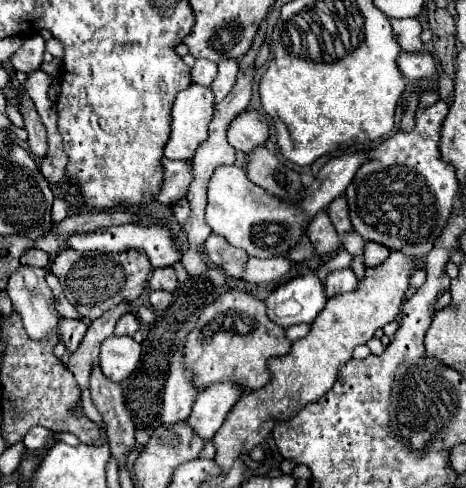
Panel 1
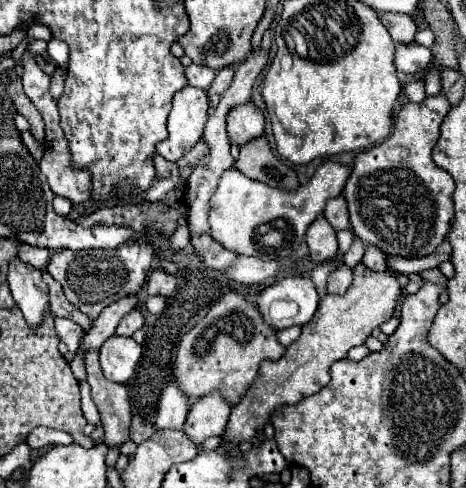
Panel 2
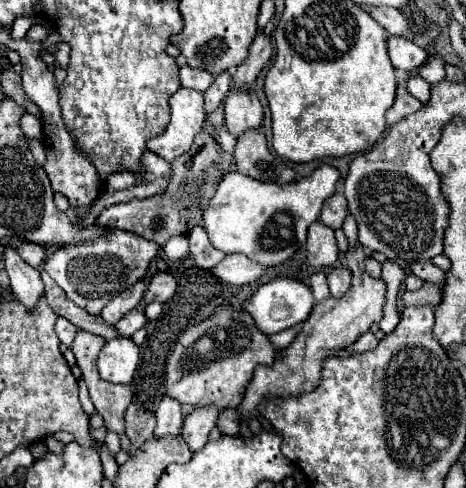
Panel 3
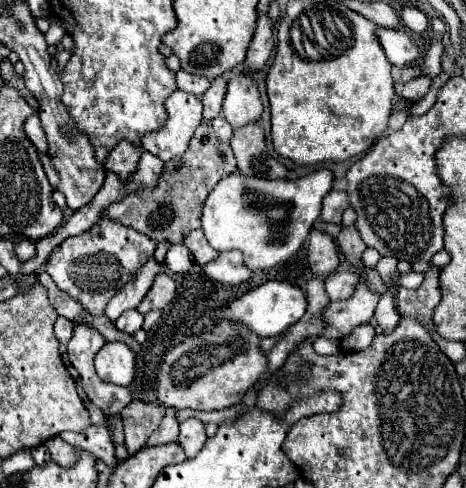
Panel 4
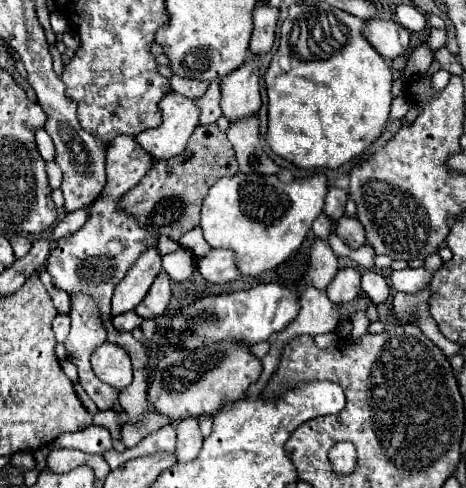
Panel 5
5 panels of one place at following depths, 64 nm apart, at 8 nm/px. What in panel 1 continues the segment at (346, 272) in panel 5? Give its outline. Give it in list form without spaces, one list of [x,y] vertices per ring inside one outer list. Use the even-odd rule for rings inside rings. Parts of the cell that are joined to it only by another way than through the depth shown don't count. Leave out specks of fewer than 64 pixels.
[[[346,268],[346,270],[334,270],[334,272],[330,272],[324,284],[326,284],[328,296],[338,296],[338,294],[356,290],[358,280],[356,280],[354,272],[350,268]]]

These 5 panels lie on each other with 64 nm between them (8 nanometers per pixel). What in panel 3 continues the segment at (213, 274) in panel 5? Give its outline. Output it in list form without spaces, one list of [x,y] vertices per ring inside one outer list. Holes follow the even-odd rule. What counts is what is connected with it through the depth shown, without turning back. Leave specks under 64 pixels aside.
[[[228,254],[220,264],[216,264],[212,268],[212,272],[228,282],[228,284],[250,284],[256,282],[258,278],[262,278],[266,274],[266,266],[256,264],[254,260],[250,260],[244,254]]]

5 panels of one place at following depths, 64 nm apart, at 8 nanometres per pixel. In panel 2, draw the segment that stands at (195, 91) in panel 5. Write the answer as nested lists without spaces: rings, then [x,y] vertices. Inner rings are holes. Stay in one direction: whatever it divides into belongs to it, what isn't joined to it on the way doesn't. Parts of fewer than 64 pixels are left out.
[[[190,64],[186,68],[186,76],[188,76],[188,82],[192,86],[208,90],[210,84],[212,84],[212,80],[214,80],[214,76],[216,76],[216,72],[212,68],[204,66],[204,64]]]

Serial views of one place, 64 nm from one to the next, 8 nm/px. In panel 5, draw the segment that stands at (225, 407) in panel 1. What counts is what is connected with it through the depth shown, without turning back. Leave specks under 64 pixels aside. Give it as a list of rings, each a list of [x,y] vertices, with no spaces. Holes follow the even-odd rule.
[[[184,418],[176,424],[176,432],[178,432],[178,442],[176,442],[176,456],[178,462],[190,462],[192,458],[198,456],[204,436],[198,428],[198,420],[196,418]]]

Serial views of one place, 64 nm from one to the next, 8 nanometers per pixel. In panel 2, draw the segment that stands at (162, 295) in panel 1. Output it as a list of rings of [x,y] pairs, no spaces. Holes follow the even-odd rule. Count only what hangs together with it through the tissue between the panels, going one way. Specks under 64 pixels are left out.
[[[148,296],[148,300],[146,300],[146,308],[152,314],[160,314],[164,310],[164,306],[166,306],[166,296]]]

